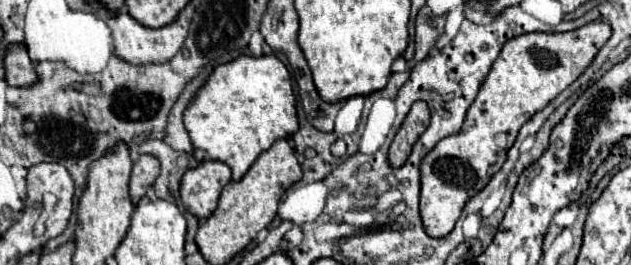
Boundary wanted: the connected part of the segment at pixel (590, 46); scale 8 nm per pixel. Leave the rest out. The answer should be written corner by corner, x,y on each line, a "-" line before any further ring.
591,21
583,25
577,31
569,33
529,33
519,35
517,39
511,39
505,43
497,63
493,63
485,83
481,85
481,91
475,99
475,103
467,111
467,119
463,123
463,129
451,137
445,137
437,143
437,147
425,155
421,163
421,219
425,233
431,237
445,237
453,231
465,203
477,195
489,179
501,169
507,151
513,147
519,129
543,107
547,107
561,91
565,91
575,79
583,75
583,71
593,63
599,49
607,43
611,37
611,27
605,23

